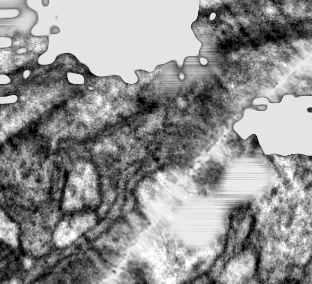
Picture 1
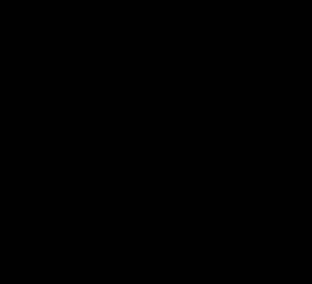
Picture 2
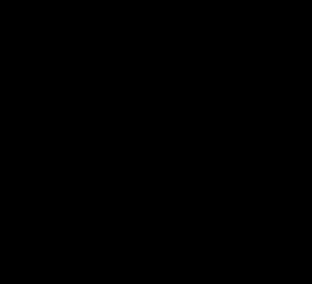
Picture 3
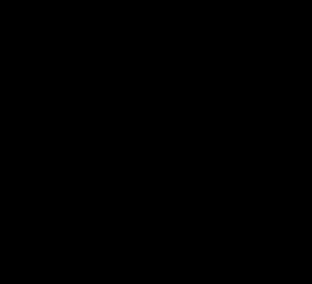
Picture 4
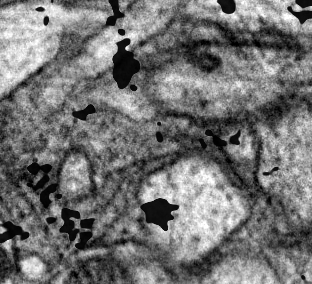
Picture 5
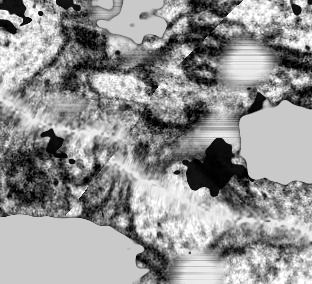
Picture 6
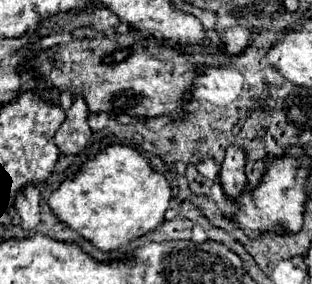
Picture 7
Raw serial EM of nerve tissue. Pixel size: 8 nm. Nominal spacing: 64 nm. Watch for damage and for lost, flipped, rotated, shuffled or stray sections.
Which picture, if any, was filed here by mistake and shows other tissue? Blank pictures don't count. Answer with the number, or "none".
none

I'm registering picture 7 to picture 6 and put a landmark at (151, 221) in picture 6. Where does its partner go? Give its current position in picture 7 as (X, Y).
(149, 214)

